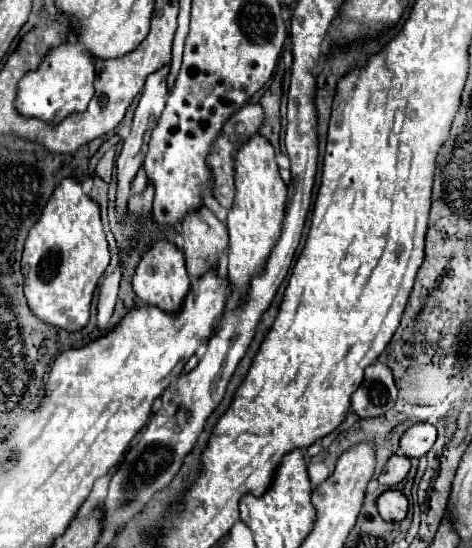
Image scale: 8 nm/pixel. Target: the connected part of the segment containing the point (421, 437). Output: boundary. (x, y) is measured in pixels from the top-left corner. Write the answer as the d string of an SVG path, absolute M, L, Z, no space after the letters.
M413 424L401 436L401 450L407 458L421 458L425 456L437 438L437 430L433 424Z

